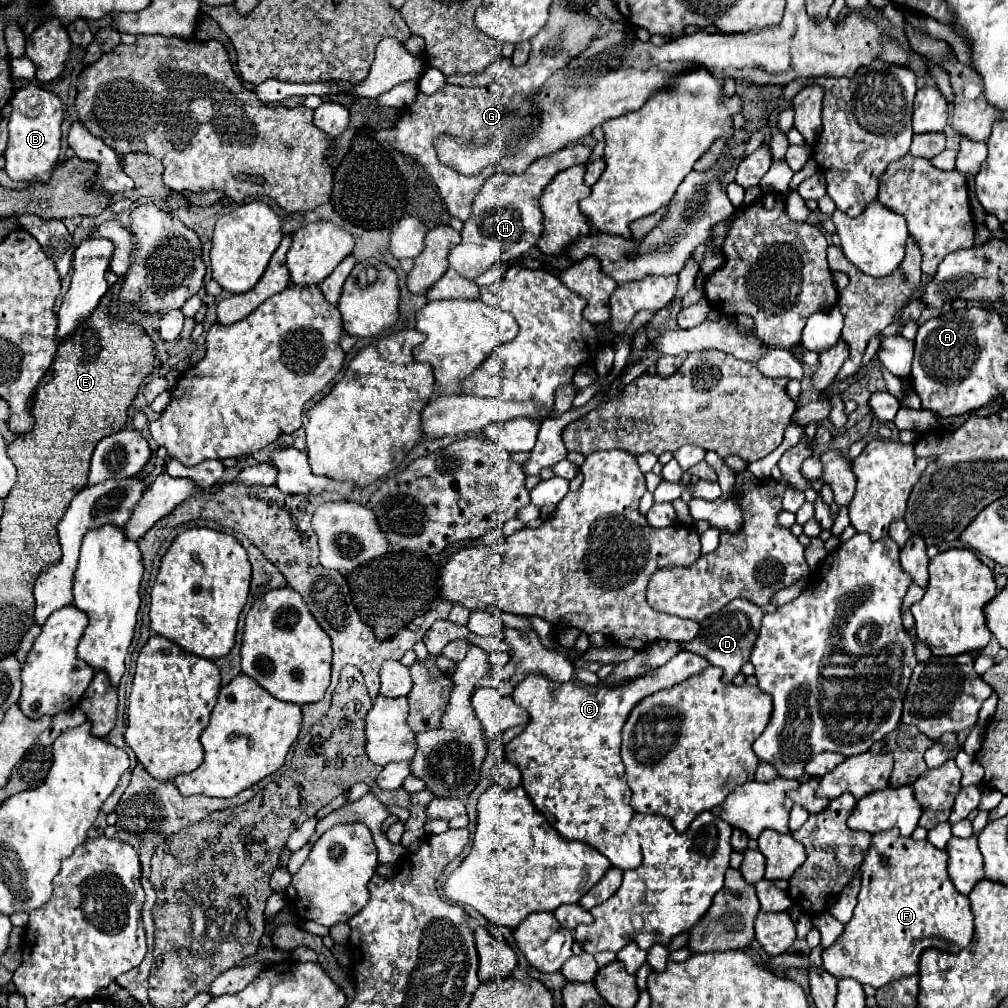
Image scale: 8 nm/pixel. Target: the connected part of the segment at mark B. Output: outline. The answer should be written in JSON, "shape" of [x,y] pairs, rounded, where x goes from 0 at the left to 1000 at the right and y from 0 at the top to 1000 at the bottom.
{"shape":[[[30,82],[12,96],[12,114],[8,122],[10,138],[4,150],[6,170],[14,180],[48,180],[60,152],[62,100],[58,94]]]}

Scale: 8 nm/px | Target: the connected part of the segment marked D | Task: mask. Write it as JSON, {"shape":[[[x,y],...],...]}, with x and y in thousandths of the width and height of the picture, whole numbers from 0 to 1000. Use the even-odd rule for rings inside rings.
{"shape":[[[728,594],[726,598],[722,598],[718,604],[714,604],[712,608],[700,612],[696,616],[694,628],[688,632],[688,636],[681,638],[679,644],[681,646],[688,646],[696,652],[700,652],[706,660],[718,664],[718,678],[724,678],[736,664],[736,660],[744,654],[746,648],[746,640],[750,638],[752,626],[754,626],[754,616],[758,612],[756,602],[746,600],[740,594]]]}

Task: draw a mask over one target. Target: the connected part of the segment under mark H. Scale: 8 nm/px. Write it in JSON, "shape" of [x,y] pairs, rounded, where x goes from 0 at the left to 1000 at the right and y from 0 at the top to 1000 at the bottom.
{"shape":[[[573,142],[569,146],[556,148],[544,156],[530,160],[518,174],[488,174],[482,184],[478,184],[476,191],[468,201],[468,215],[460,221],[456,243],[452,243],[444,253],[446,265],[452,267],[458,275],[470,279],[482,267],[496,259],[512,259],[524,255],[540,227],[538,211],[534,205],[538,188],[558,168],[573,162],[583,162],[585,152],[587,148],[583,148],[579,142]]]}

